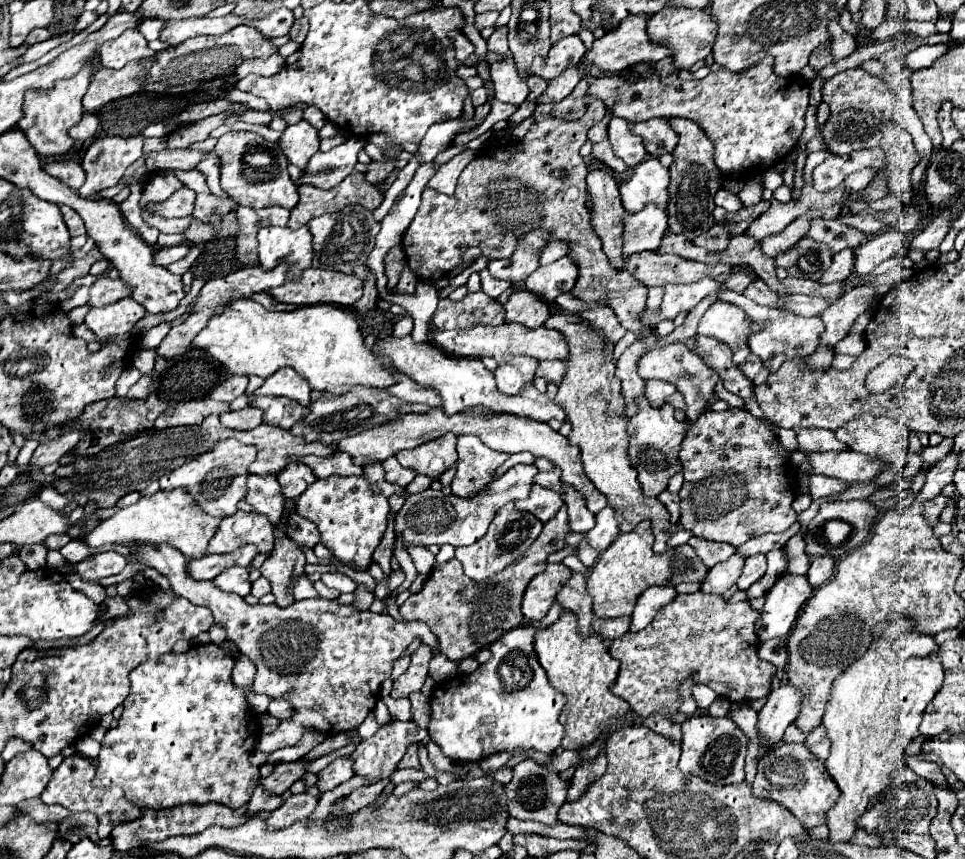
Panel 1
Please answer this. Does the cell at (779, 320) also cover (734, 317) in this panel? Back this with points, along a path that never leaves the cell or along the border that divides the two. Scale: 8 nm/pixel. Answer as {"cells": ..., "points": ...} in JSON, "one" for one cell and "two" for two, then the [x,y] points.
{"cells":"two","points":[[718,300],[740,307],[746,313],[746,318],[749,318],[750,322],[767,323],[765,328],[750,334],[748,340],[750,352]]}

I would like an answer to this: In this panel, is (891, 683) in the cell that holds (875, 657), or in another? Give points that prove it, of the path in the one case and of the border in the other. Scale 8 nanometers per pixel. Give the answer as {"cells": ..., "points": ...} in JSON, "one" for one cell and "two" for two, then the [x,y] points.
{"cells":"one","points":[[894,680]]}

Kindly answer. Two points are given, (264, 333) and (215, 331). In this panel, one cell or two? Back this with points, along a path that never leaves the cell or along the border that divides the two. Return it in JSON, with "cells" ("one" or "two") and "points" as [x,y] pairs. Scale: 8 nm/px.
{"cells":"one","points":[[261,337]]}

